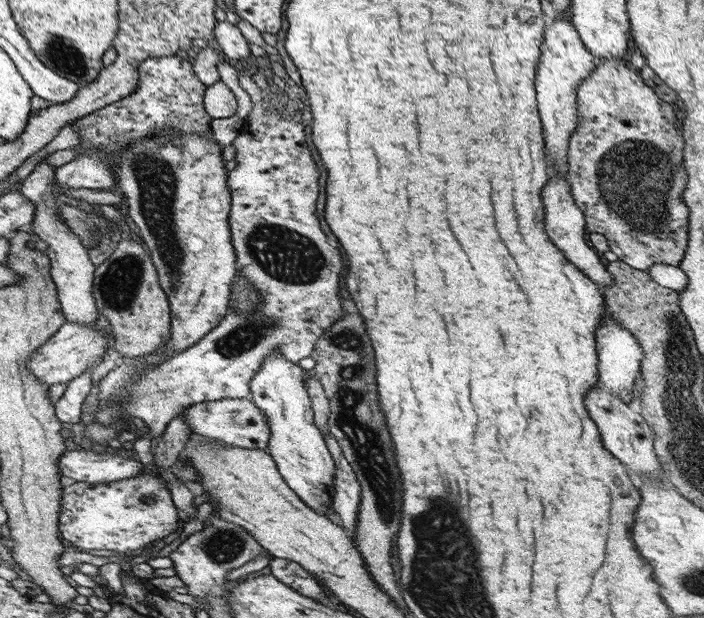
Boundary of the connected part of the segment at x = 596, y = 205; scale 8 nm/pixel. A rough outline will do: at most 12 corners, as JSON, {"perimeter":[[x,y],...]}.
{"perimeter":[[620,57],[575,89],[567,183],[637,270],[687,246],[675,114]]}

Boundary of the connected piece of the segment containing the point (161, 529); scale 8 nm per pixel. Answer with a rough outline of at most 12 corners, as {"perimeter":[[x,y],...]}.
{"perimeter":[[155,470],[61,490],[64,543],[161,543],[181,515]]}

